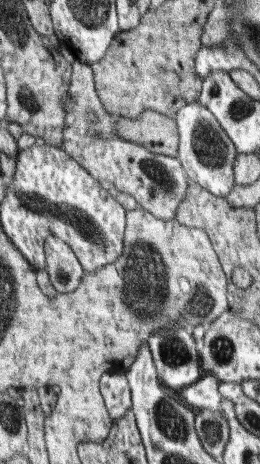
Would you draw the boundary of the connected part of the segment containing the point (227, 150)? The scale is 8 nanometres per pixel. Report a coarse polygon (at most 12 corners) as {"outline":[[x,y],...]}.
{"outline":[[197,100],[174,116],[186,177],[214,196],[234,188],[236,149]]}

